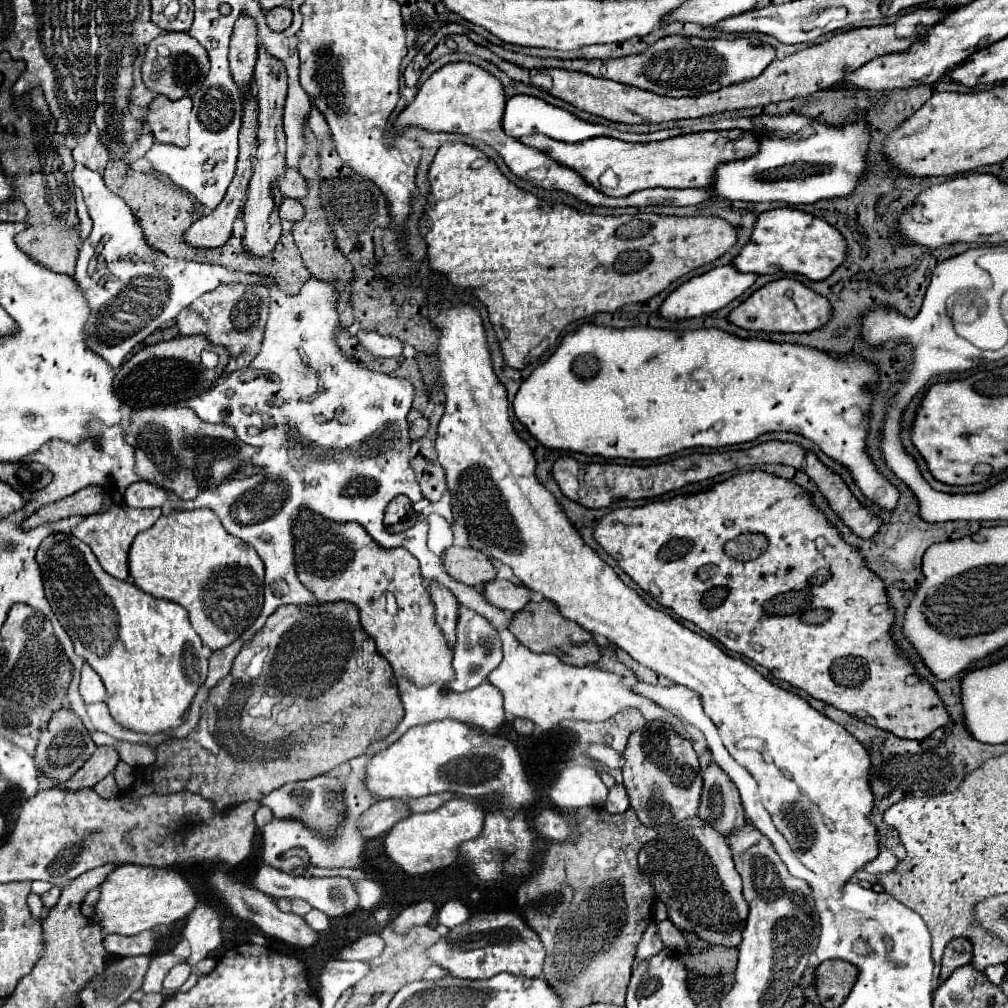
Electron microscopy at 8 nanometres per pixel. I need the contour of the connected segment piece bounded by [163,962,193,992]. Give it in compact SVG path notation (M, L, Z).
M179 964L179 966L175 966L169 974L167 974L167 978L165 978L165 982L163 982L163 986L167 988L167 990L177 990L187 978L189 978L189 974L191 974L191 970L193 970L193 966L191 964Z

